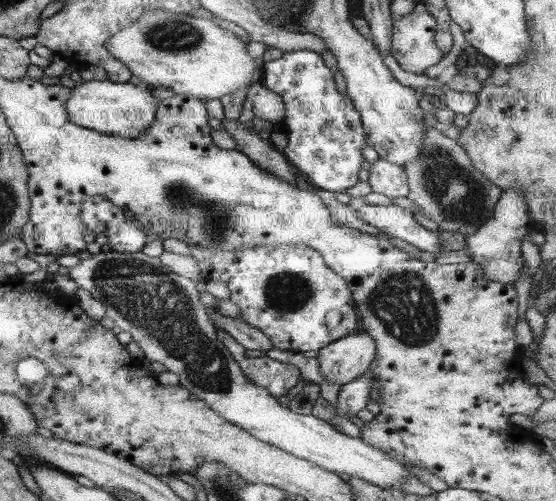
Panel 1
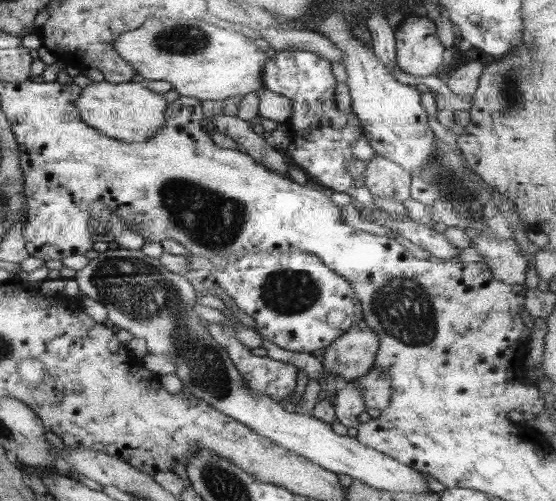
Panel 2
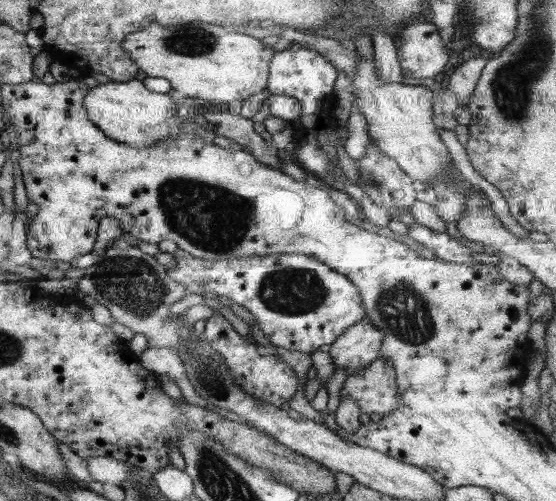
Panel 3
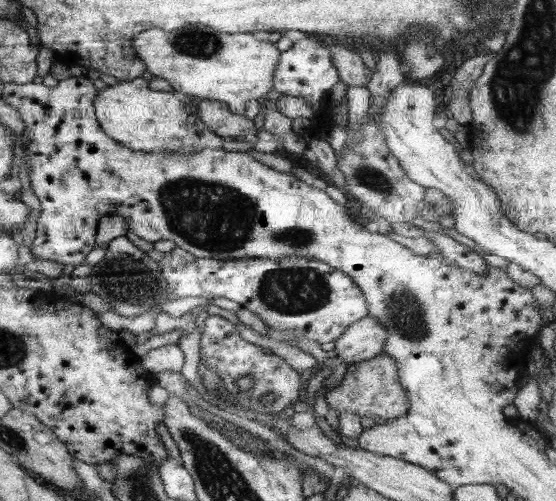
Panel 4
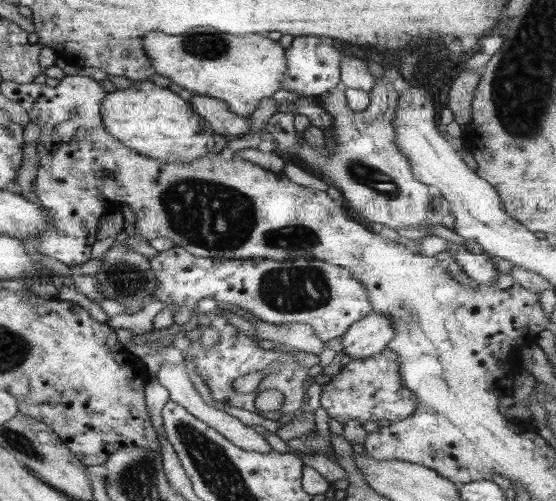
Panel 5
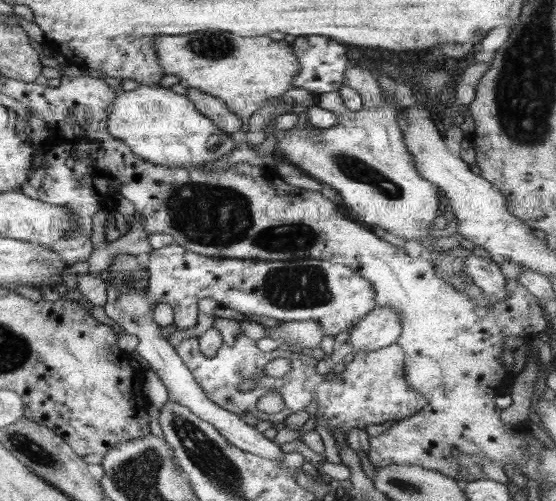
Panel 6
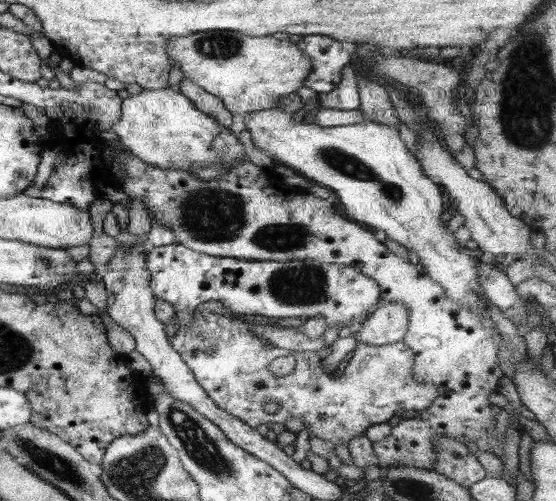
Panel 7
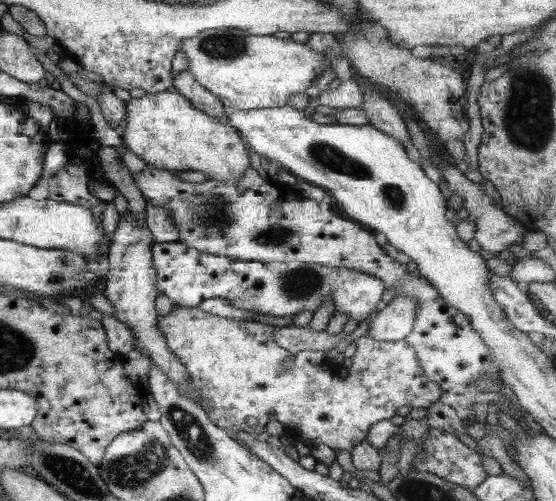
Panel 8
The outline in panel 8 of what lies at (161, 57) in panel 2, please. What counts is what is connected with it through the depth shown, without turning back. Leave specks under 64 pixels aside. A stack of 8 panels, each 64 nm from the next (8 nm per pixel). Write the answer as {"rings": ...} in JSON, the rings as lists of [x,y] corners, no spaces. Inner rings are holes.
{"rings":[[[240,29],[204,30],[194,38],[181,42],[179,51],[188,57],[189,71],[194,78],[212,94],[220,98],[225,106],[234,109],[265,109],[288,105],[292,94],[305,92],[325,70],[321,54],[314,52],[306,43],[293,41],[291,37],[278,38],[274,35],[256,36]]]}

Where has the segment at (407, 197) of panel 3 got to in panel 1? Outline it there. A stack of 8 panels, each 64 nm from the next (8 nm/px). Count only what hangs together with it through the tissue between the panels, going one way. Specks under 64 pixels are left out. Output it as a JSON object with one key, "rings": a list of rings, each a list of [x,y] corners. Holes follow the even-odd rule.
{"rings":[[[384,159],[371,163],[367,180],[374,192],[379,192],[390,198],[408,196],[408,177],[403,166],[398,166]]]}

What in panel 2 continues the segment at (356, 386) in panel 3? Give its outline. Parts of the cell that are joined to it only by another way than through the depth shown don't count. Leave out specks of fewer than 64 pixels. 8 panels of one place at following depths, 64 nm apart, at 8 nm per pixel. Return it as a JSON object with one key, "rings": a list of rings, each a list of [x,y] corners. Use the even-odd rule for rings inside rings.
{"rings":[[[372,368],[365,376],[354,381],[362,389],[366,408],[384,410],[390,403],[390,381],[382,369]]]}

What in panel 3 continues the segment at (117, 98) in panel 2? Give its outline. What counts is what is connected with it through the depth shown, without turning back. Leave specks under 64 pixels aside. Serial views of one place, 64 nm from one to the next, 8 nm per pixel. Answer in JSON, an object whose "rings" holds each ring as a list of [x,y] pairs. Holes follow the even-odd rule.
{"rings":[[[136,78],[128,82],[100,83],[89,89],[83,103],[90,122],[108,138],[128,146],[156,146],[157,142],[183,131],[183,124],[176,114],[175,97],[148,90],[143,81]]]}

